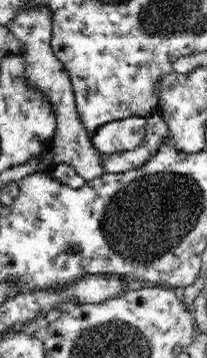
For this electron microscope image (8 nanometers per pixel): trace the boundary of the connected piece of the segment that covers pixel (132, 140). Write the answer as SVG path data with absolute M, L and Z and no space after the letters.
M132 116L103 124L92 136L91 142L100 155L126 152L142 144L147 130L148 118Z

